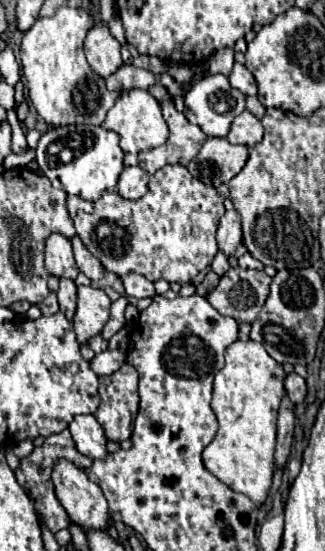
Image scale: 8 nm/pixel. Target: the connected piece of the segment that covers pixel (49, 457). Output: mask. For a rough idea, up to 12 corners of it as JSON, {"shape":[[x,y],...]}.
{"shape":[[70,432],[48,436],[20,460],[18,484],[30,494],[52,534],[70,526],[52,484],[60,458],[80,470],[92,460],[76,452]]}

